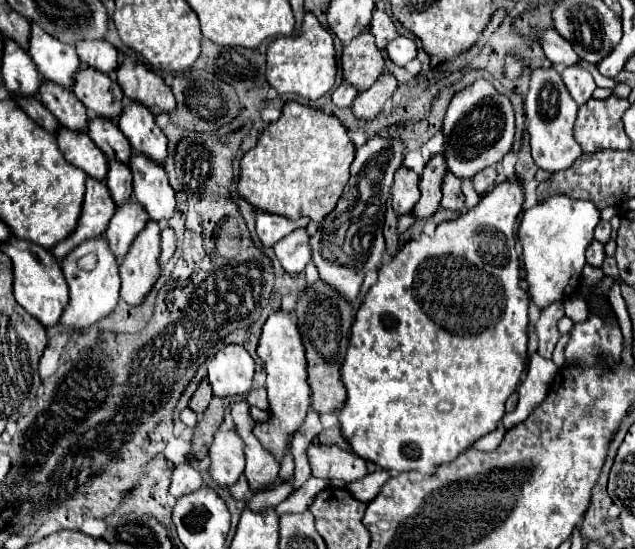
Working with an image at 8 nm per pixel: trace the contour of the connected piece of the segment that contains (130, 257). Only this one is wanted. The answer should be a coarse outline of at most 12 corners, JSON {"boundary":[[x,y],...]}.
{"boundary":[[148,221],[120,263],[120,297],[142,303],[156,283],[160,227]]}

